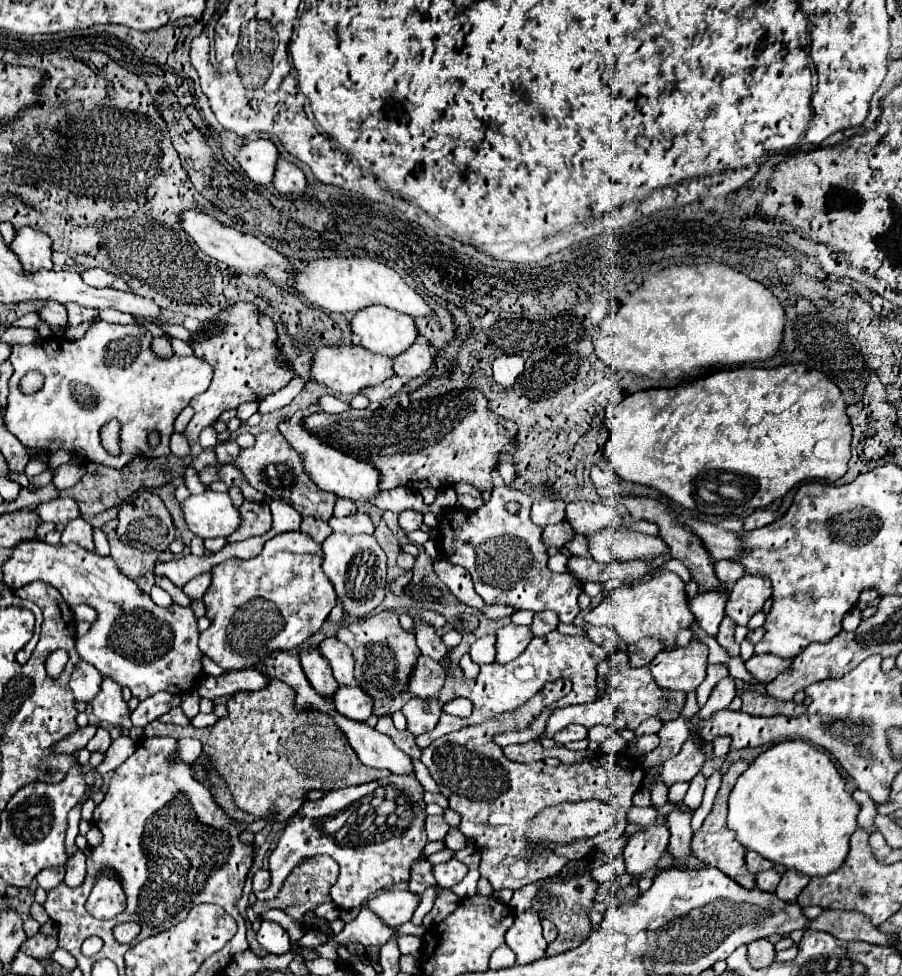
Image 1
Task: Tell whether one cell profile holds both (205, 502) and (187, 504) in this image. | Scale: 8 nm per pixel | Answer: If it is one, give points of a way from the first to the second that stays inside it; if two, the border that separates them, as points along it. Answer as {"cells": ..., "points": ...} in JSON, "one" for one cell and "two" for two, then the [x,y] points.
{"cells":"one","points":[[196,504]]}

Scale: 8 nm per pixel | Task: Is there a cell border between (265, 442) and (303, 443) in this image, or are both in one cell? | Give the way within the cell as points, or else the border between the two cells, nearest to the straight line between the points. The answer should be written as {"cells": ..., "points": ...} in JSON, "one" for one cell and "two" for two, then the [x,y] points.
{"cells":"two","points":[[275,428],[279,430],[279,434],[282,434],[283,438],[286,438],[286,441],[299,453],[299,458],[302,460],[303,470],[305,471]]}

